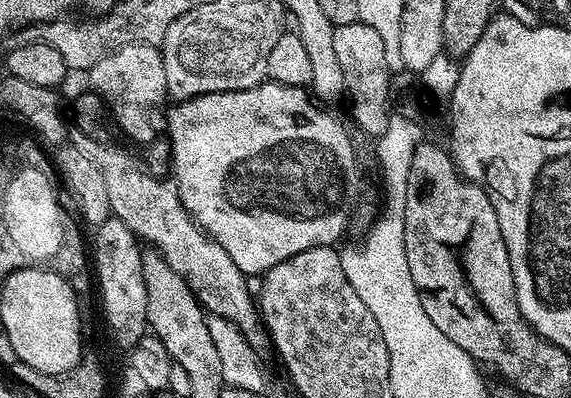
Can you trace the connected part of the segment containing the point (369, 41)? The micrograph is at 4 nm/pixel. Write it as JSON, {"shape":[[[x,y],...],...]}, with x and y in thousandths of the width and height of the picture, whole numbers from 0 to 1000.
{"shape":[[[629,50],[613,60],[599,60],[588,68],[585,80],[585,133],[592,141],[592,163],[599,171],[602,193],[602,236],[609,256],[616,264],[616,296],[623,304],[623,317],[639,337],[646,352],[657,352],[676,332],[683,312],[687,286],[683,284],[683,178],[676,161],[676,131],[669,121],[669,98],[662,93],[662,80],[648,70],[648,60]]]}

